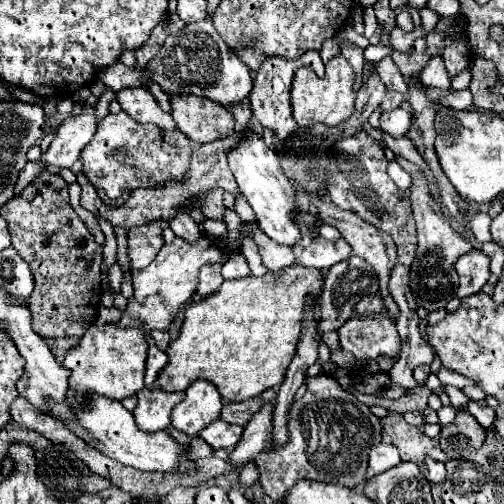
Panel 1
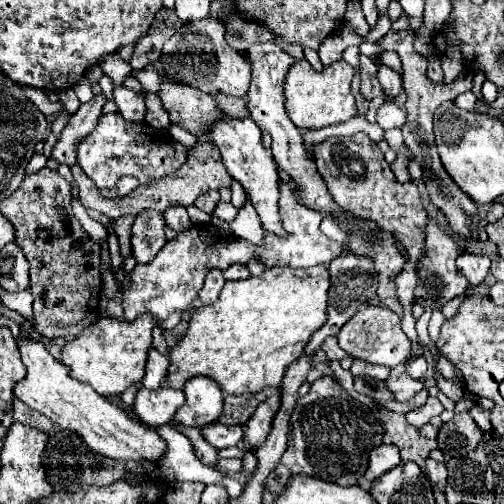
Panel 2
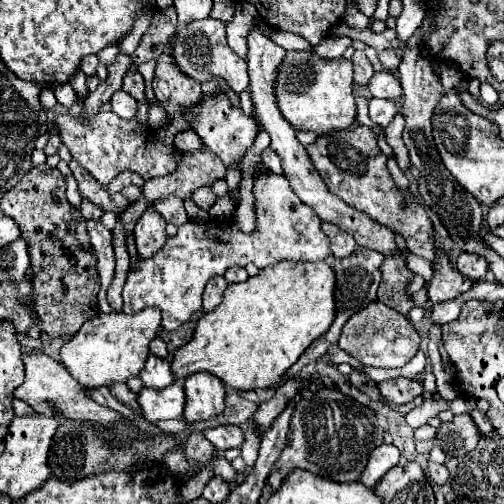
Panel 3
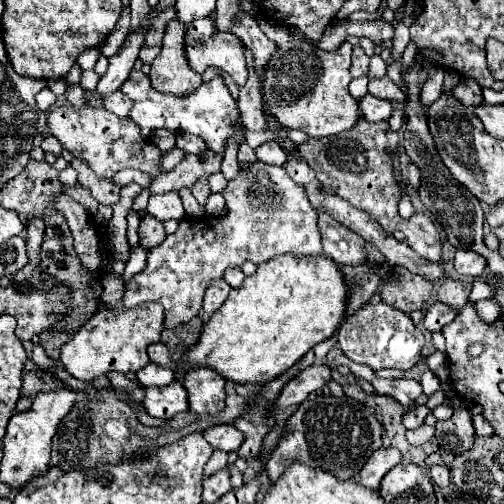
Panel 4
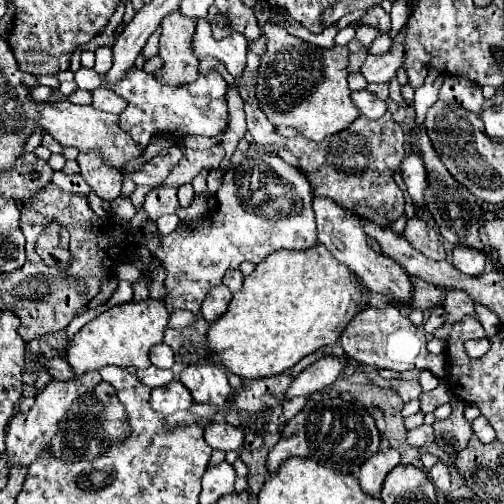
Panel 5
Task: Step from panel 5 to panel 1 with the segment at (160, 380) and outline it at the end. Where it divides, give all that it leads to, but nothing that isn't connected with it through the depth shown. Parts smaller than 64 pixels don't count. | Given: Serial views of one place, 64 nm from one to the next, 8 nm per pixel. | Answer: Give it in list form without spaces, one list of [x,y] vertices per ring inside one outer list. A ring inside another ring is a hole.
[[[146,334],[148,340],[148,358],[146,358],[146,386],[152,386],[158,378],[158,374],[162,372],[162,368],[168,364],[168,356],[166,352],[162,352],[150,334]]]

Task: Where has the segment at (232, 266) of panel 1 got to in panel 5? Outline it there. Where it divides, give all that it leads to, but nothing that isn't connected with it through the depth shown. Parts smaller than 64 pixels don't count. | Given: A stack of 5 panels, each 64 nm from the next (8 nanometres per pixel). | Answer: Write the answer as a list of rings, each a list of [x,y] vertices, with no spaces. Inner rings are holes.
[[[228,270],[226,274],[224,274],[224,284],[232,290],[232,292],[238,292],[240,288],[242,288],[242,280],[244,280],[244,276],[242,276],[242,272],[240,270]]]

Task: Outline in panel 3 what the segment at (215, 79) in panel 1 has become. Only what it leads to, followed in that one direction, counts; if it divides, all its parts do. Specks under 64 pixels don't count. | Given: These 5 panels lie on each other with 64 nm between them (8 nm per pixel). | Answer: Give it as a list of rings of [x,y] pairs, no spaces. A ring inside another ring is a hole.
[[[204,18],[204,20],[194,20],[192,24],[186,24],[184,28],[178,28],[178,32],[172,38],[172,58],[174,58],[174,64],[178,66],[180,72],[184,72],[186,76],[194,78],[200,84],[214,80],[214,78],[220,78],[236,94],[242,94],[248,88],[246,60],[242,60],[226,44],[224,22],[220,22],[220,20]],[[112,44],[104,48],[104,52],[98,54],[98,60],[100,60],[104,66],[110,66],[110,64],[114,64],[114,60],[116,60],[116,56],[119,52],[119,44]]]

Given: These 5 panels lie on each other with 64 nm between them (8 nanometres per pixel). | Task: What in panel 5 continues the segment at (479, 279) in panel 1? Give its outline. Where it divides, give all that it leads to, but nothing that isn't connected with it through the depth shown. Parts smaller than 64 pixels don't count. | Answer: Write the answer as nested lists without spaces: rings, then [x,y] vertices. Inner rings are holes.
[[[456,246],[452,252],[454,260],[452,264],[468,276],[480,276],[484,272],[486,266],[486,256],[482,252],[476,252],[474,248],[464,248],[464,246]]]

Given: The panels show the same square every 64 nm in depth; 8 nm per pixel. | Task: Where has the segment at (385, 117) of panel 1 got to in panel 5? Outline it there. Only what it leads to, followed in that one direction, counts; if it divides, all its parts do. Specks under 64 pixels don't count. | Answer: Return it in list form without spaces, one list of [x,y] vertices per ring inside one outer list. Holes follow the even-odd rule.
[[[368,90],[354,92],[352,100],[356,102],[356,106],[362,112],[362,116],[366,116],[368,120],[378,120],[380,116],[384,116],[384,112],[388,112],[388,102],[380,100],[378,96],[374,96]]]

